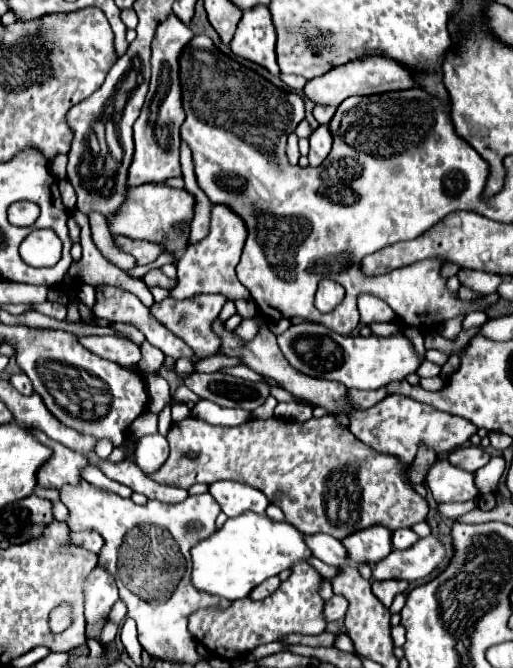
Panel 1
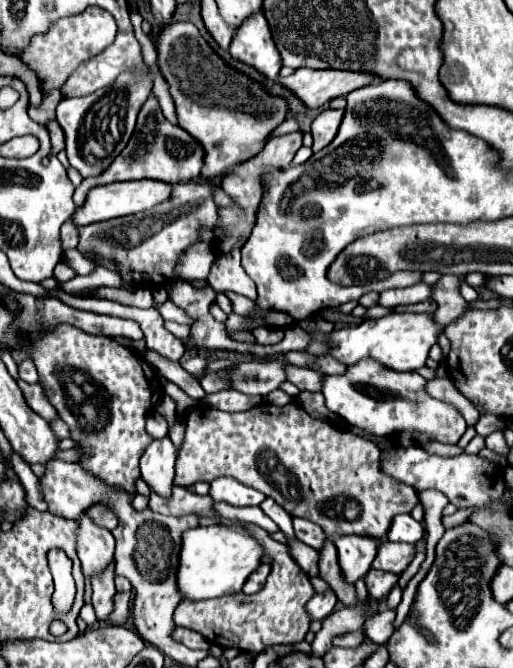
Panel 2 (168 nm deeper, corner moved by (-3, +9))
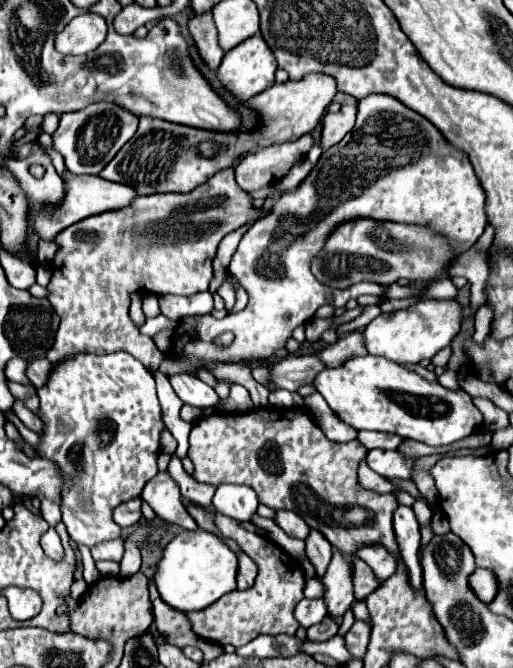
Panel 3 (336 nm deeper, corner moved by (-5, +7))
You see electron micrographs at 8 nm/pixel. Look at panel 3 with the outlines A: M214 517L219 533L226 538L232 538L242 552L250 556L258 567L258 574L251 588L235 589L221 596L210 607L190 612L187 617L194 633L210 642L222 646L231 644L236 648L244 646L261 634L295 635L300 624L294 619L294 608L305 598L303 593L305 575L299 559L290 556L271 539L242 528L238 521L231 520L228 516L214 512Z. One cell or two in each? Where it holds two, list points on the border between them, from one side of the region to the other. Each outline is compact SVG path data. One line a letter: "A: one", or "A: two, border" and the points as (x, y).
A: one

